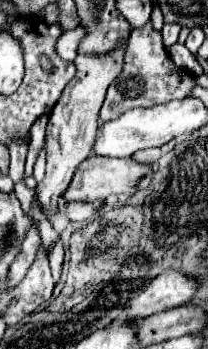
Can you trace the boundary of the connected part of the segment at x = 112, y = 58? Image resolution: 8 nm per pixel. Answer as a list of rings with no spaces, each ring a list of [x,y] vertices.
[[[122,44],[118,50],[114,50],[106,56],[78,54],[74,60],[76,76],[64,88],[58,104],[54,106],[54,110],[48,118],[48,126],[46,126],[46,152],[48,152],[46,176],[42,182],[36,184],[36,190],[34,190],[36,200],[38,200],[44,214],[58,210],[60,200],[62,200],[64,192],[68,190],[70,180],[72,180],[78,164],[82,164],[92,150],[92,144],[94,144],[94,138],[98,132],[98,114],[100,114],[100,108],[104,104],[106,90],[108,90],[110,82],[122,70],[124,46],[126,44]]]

